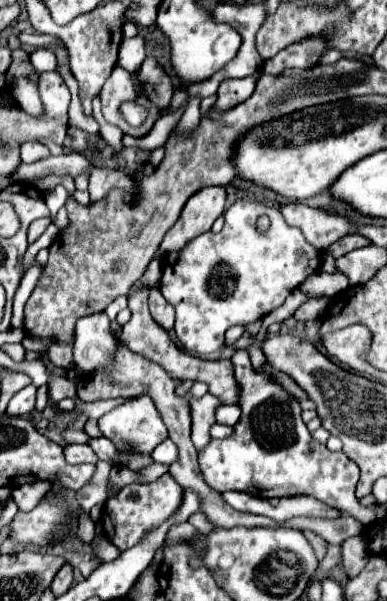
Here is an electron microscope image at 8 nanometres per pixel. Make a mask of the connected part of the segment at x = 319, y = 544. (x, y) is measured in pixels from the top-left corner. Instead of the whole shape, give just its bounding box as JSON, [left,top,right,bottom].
[303,530,325,558]

